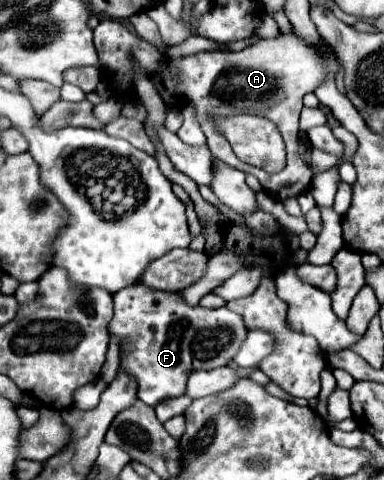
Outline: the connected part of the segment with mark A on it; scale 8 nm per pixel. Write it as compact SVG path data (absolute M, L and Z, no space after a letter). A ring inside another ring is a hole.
M112 18L100 20L94 30L94 44L100 58L100 68L108 70L108 82L116 94L132 92L132 84L136 80L136 66L140 66L146 76L152 76L152 82L158 88L164 104L174 106L176 96L184 96L188 102L194 104L198 124L208 138L208 148L214 158L226 162L232 168L254 174L262 190L278 198L280 202L286 202L288 198L298 198L302 192L306 192L312 180L312 172L296 158L296 136L302 96L314 92L314 88L324 82L328 72L338 72L340 64L336 58L320 58L316 50L308 48L296 34L278 34L276 38L260 40L258 44L244 48L242 52L198 52L174 58L150 44L148 40L136 36L122 22ZM230 114L258 114L270 118L278 126L288 152L286 168L280 174L268 176L260 168L248 166L234 156L228 140L224 140L224 136L220 136L210 122L210 116Z

